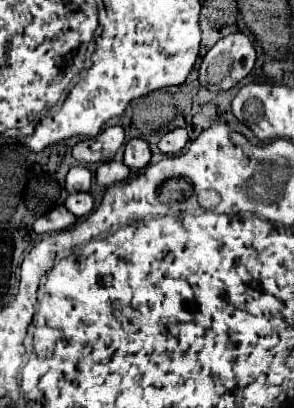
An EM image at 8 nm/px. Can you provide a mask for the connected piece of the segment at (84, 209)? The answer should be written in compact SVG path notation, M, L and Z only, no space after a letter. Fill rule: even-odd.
M76 192L76 194L70 194L70 196L66 198L66 208L68 208L74 216L82 218L82 216L86 216L86 214L92 212L94 200L92 200L92 196L90 196L88 192Z

